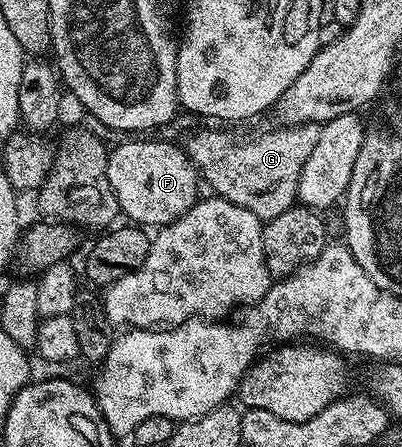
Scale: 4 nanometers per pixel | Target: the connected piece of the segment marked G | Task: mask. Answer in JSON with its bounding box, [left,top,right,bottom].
[184,125,320,222]

